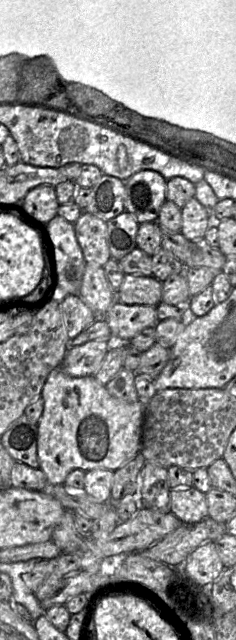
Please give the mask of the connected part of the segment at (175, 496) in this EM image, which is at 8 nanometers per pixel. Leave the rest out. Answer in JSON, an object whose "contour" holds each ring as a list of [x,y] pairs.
{"contour":[[[194,487],[170,491],[169,512],[183,524],[193,524],[209,517],[206,494]]]}

